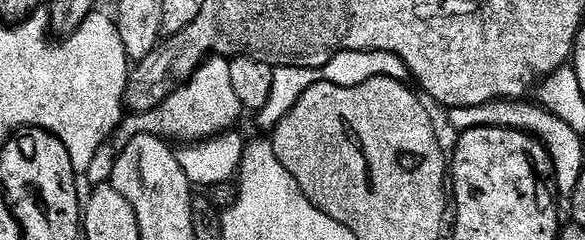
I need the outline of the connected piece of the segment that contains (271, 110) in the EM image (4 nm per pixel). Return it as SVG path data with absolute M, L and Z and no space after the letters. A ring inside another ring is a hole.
M387 50L342 51L335 55L333 61L329 61L324 67L318 68L278 67L274 70L274 81L269 101L258 114L257 119L259 119L259 123L263 128L267 131L273 131L276 125L291 112L293 105L304 95L305 91L315 83L327 82L341 85L342 88L352 88L364 84L365 81L372 80L373 77L388 76L391 79L406 82L410 75L410 69L403 59Z

